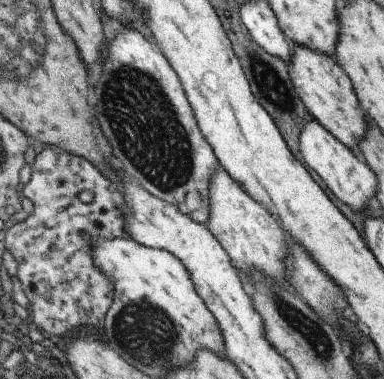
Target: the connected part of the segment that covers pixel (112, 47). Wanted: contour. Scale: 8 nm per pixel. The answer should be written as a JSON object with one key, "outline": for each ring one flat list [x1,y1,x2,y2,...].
{"outline":[[122,26,121,31,103,47,99,81,93,89,92,111,97,125,109,142,116,165,127,177,147,193,168,204,173,204,195,223,206,225,209,219,208,188,218,169,218,161,196,124,181,82,165,57,155,51,155,43,147,41,137,30]]}

